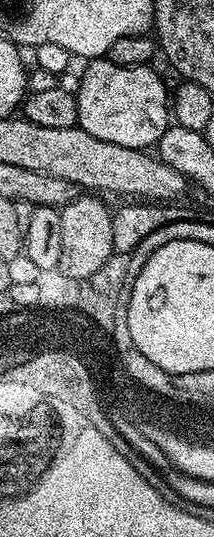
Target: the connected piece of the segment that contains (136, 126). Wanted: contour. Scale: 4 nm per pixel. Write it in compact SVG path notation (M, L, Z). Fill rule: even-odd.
M107 58L88 61L81 85L75 88L77 122L87 134L127 146L149 150L156 145L171 123L171 96L165 84L152 71L152 67L115 66Z

